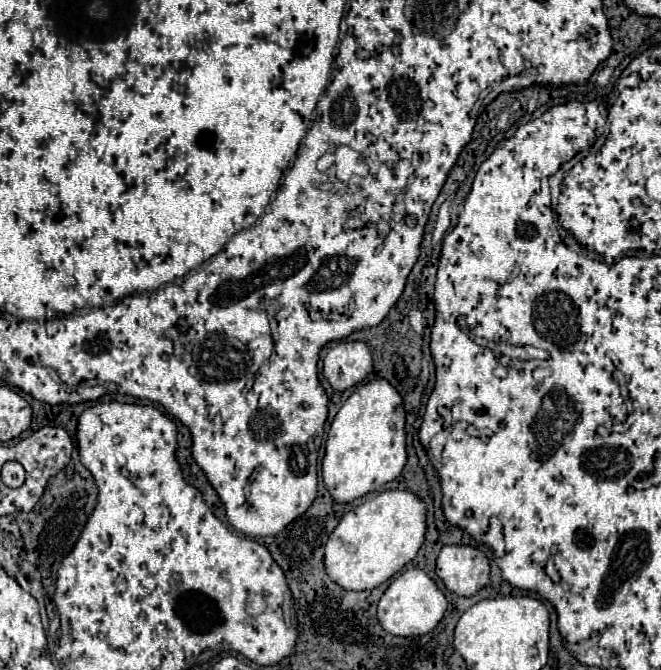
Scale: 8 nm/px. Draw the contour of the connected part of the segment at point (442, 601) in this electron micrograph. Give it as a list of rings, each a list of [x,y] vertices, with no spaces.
[[[410,568],[392,580],[378,602],[378,620],[382,628],[394,636],[424,636],[432,632],[446,612],[446,598],[436,582],[422,570]]]

